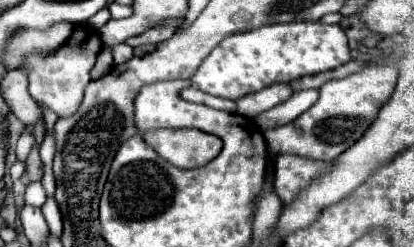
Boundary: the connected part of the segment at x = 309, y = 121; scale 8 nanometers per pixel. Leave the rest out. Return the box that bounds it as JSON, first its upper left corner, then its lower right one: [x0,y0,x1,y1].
[264,65,398,161]

